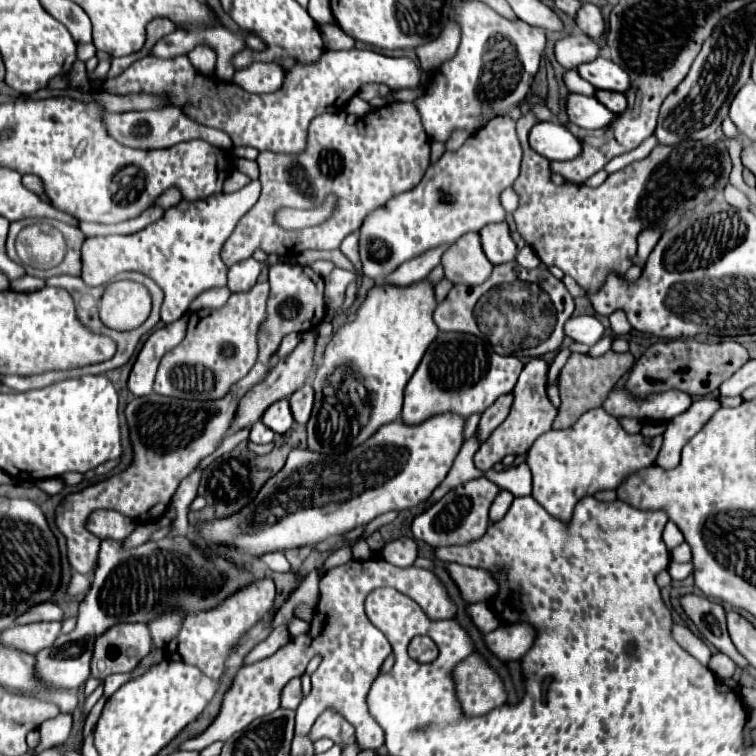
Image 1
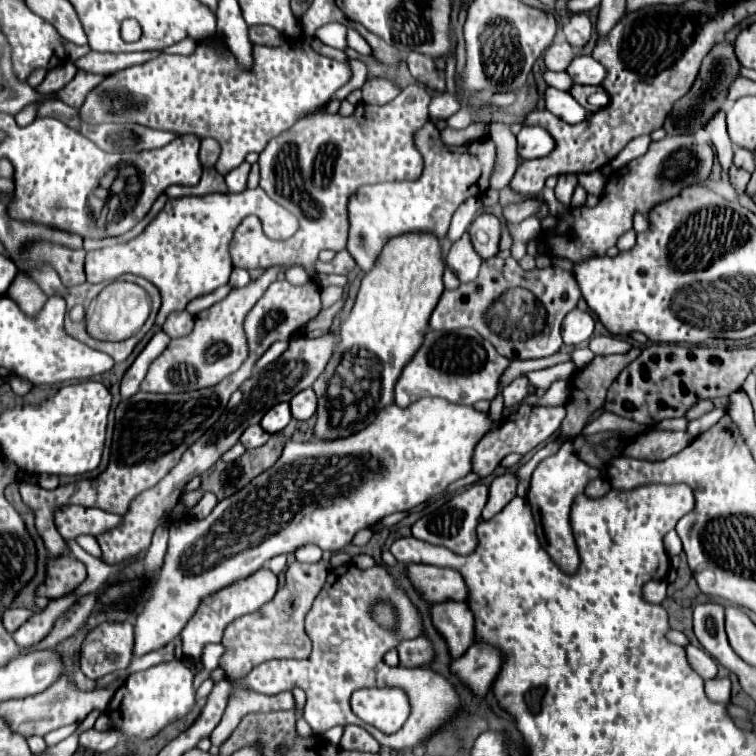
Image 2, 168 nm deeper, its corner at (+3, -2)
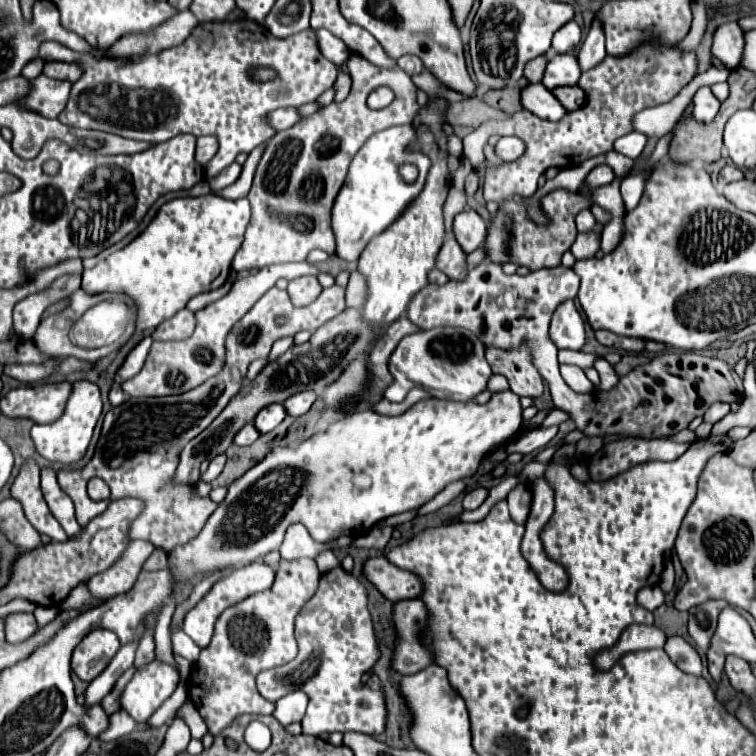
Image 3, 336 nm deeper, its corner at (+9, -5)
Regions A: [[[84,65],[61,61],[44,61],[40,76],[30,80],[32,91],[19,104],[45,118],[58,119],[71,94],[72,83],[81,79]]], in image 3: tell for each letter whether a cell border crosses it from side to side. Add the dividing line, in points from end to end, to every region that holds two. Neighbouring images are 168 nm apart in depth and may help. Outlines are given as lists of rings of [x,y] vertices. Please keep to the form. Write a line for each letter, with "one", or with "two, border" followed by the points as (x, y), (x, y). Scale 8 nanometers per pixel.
A: two, border (42, 72), (44, 75), (54, 79), (66, 79), (72, 82)

